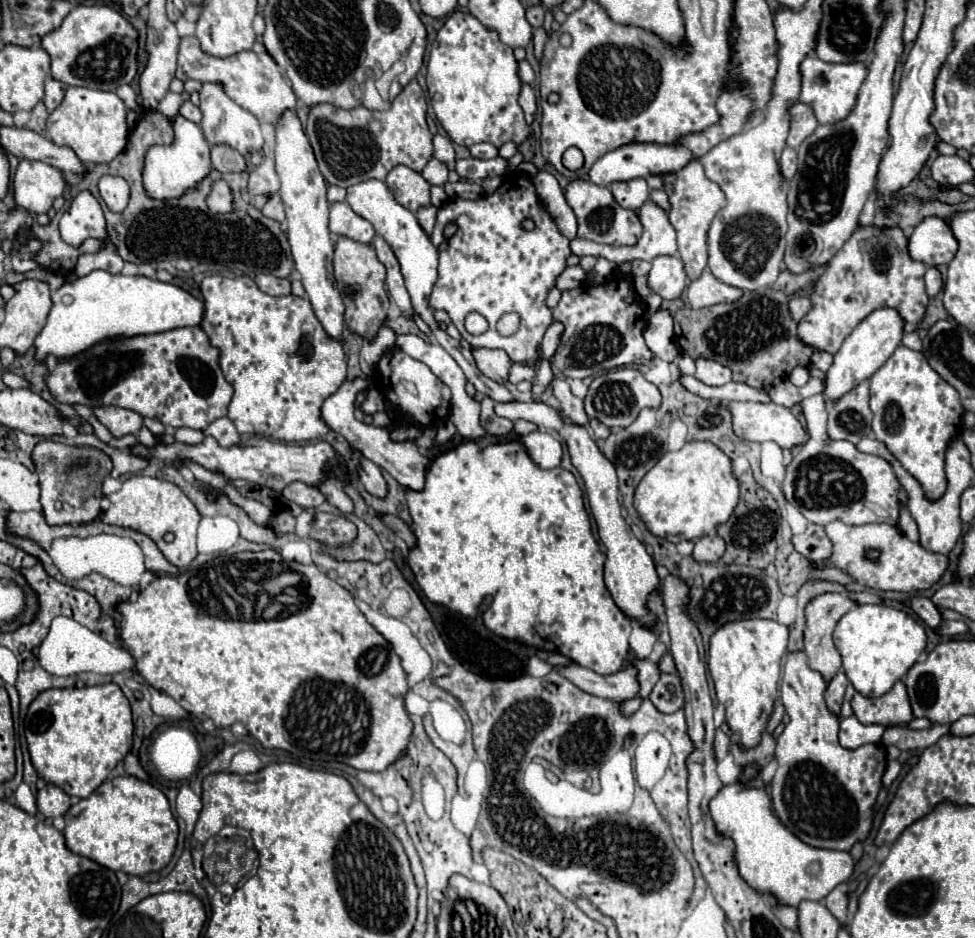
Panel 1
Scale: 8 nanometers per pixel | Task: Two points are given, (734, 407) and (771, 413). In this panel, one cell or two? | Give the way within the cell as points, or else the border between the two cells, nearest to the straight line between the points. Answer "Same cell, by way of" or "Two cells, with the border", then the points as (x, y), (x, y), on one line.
Same cell, by way of (752, 420)

